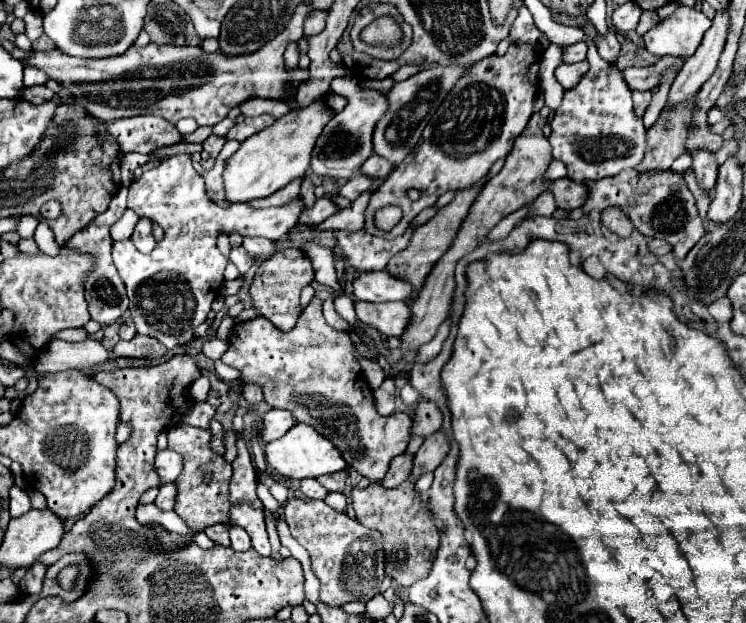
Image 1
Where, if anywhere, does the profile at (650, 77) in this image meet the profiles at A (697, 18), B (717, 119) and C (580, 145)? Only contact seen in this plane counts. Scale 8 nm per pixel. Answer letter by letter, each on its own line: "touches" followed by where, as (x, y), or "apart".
A: touches (673, 56)
B: apart
C: touches (625, 81)

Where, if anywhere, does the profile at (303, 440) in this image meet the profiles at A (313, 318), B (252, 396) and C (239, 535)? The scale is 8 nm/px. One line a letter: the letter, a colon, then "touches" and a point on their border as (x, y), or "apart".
A: touches (327, 440)
B: apart
C: apart

